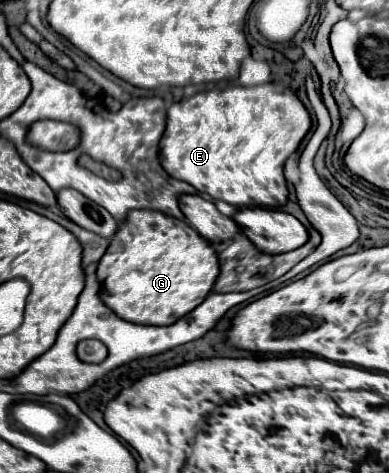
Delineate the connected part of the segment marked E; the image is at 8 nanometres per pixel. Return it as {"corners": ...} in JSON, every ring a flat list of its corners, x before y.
{"corners":[[266,83,256,87,226,87,194,93,192,97,174,103,168,109,166,131,160,139,160,163,164,171,180,181,190,183,200,193,208,193,212,199,222,199,236,207,282,207,288,201,288,187,282,173,284,161,294,153,310,131,310,113,286,85]]}

